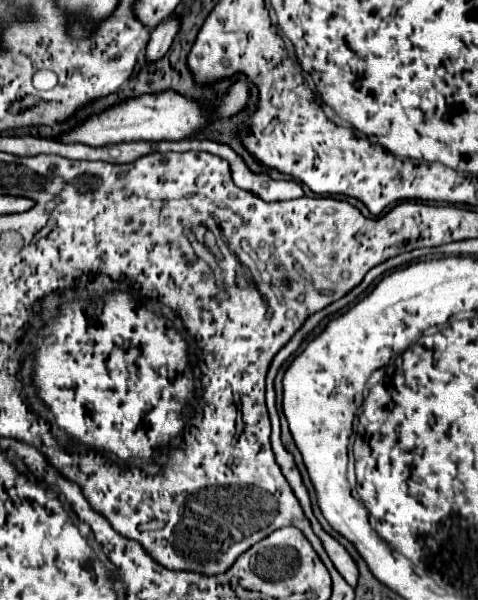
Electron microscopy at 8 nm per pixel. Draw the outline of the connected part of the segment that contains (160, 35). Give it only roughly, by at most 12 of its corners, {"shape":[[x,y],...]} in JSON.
{"shape":[[178,18],[152,30],[146,46],[148,64],[168,52],[180,26]]}

